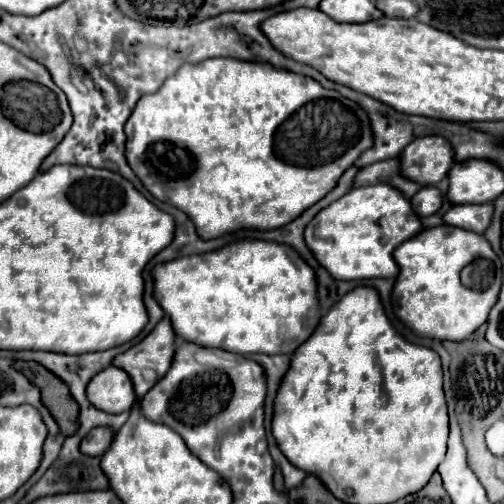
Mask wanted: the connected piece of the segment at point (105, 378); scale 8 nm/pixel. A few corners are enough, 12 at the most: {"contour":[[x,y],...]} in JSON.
{"contour":[[110,365],[86,387],[104,413],[130,411],[136,395],[124,371]]}

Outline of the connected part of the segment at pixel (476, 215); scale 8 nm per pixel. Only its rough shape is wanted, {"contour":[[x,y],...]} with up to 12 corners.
{"contour":[[452,205],[446,225],[482,233],[492,219],[492,205]]}

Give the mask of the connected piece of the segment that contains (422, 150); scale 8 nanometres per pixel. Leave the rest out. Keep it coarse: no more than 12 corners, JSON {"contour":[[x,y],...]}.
{"contour":[[444,137],[414,139],[398,159],[400,175],[438,185],[454,161]]}

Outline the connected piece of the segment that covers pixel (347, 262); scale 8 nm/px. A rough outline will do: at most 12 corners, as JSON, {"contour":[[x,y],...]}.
{"contour":[[394,187],[352,189],[306,225],[332,279],[396,277],[422,229]]}

